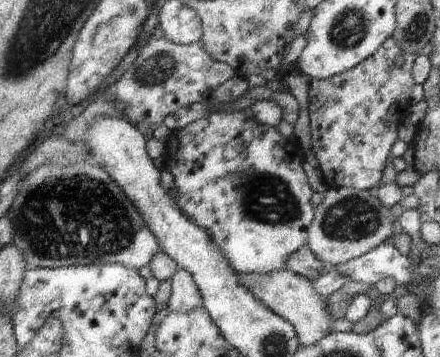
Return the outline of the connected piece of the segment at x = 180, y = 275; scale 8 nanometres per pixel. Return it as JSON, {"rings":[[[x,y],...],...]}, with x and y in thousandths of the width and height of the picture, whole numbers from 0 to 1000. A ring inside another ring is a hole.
{"rings":[[[409,751],[391,779],[391,829],[380,868],[384,874],[439,874],[461,860],[461,832],[443,796],[439,770]]]}

